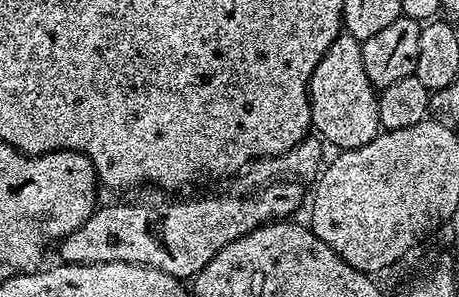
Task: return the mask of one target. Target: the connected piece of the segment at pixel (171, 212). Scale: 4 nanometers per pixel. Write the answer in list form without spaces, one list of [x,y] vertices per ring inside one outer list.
[[[276,178],[270,182],[264,183],[260,192],[255,192],[252,196],[209,196],[205,200],[185,200],[181,204],[163,204],[160,208],[145,208],[141,204],[107,204],[96,207],[95,213],[90,216],[87,221],[77,230],[73,230],[73,234],[66,236],[64,240],[60,240],[57,245],[59,251],[58,259],[65,264],[104,264],[105,262],[125,262],[126,264],[140,264],[146,268],[153,270],[161,270],[170,276],[176,276],[178,280],[186,281],[188,278],[194,278],[213,257],[216,256],[225,246],[229,246],[229,242],[237,242],[237,238],[241,238],[245,234],[249,234],[253,230],[263,227],[264,224],[274,224],[280,220],[286,220],[294,217],[294,212],[303,204],[303,188],[304,185],[299,182],[292,182],[287,178]]]

